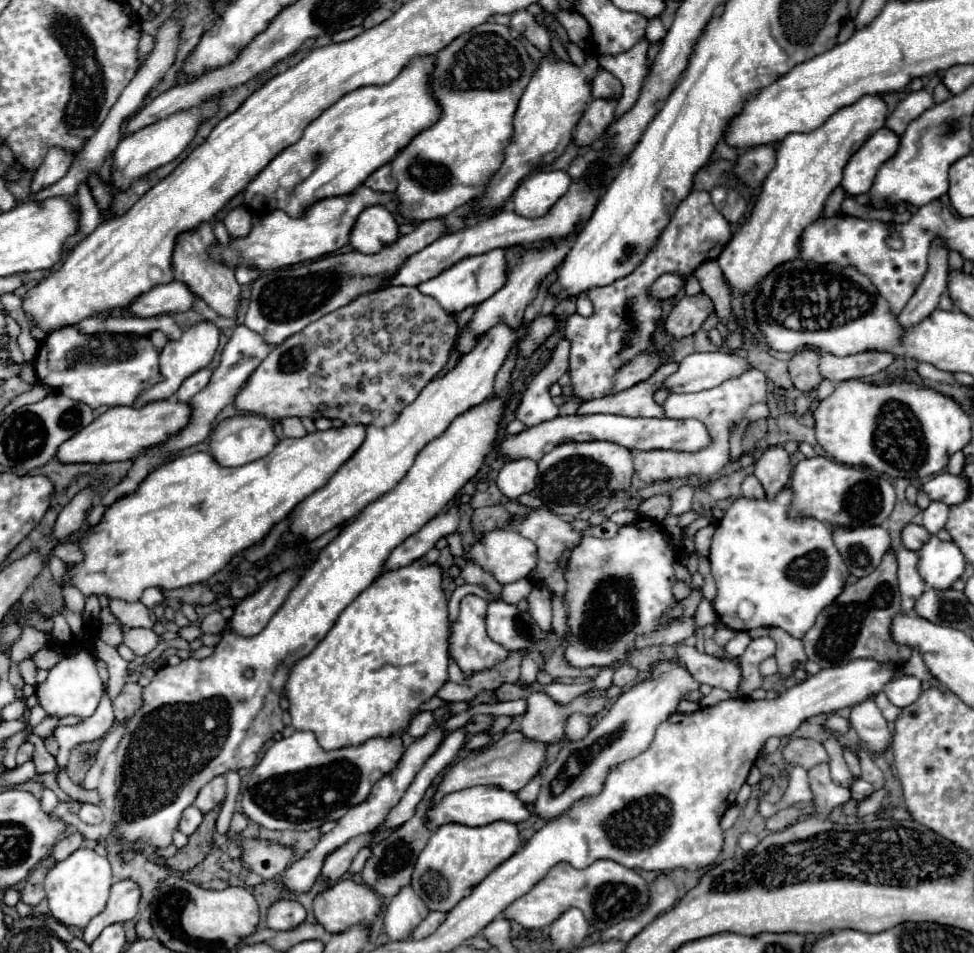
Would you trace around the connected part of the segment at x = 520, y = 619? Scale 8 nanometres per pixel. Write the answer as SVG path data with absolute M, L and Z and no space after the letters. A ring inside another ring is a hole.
M504 601L488 603L486 629L490 639L508 651L528 651L550 635L550 631L538 627L530 613Z

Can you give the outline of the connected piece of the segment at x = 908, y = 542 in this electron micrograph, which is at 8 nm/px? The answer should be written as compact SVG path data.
M908 523L902 529L902 543L906 549L912 549L912 551L918 551L918 547L922 547L922 543L926 543L928 537L930 533L924 527L914 525L914 523Z

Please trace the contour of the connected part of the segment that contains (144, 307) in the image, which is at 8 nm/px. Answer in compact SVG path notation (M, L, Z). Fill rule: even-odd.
M172 281L168 285L158 285L152 287L138 303L132 303L126 311L134 313L138 317L154 317L162 313L184 313L192 309L194 301L198 297L182 283L182 281Z

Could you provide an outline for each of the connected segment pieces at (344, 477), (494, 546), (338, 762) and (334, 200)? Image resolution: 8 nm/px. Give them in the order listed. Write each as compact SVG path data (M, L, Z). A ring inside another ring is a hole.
M540 313L528 323L520 323L518 327L510 327L508 323L500 321L494 325L478 343L476 347L466 353L460 363L448 371L442 379L430 381L418 399L402 411L402 415L388 427L368 427L366 439L360 449L330 477L330 481L306 497L296 509L290 531L300 533L306 539L316 539L328 529L356 517L364 507L386 495L392 487L396 487L408 469L412 467L416 455L434 439L438 439L450 423L466 413L468 409L484 403L492 395L494 377L510 357L510 351L516 345L516 357L532 357L534 351L552 335L556 333L560 321L554 313Z
M494 529L490 533L484 533L484 537L476 545L472 545L466 559L484 569L486 573L490 573L498 583L506 585L530 575L536 563L536 547L534 543L530 543L530 539L522 537L514 529Z
M294 731L294 735L274 741L254 767L242 795L242 813L266 829L314 829L324 821L338 821L350 807L362 803L372 785L388 775L404 755L400 735L390 739L370 739L358 747L322 751L314 733Z
M360 185L356 191L340 197L326 197L318 203L314 203L304 217L294 219L288 217L284 211L272 211L266 217L256 217L254 227L246 239L232 239L230 247L218 245L218 255L226 259L232 267L240 263L252 263L258 269L278 269L310 259L318 259L326 253L334 253L340 247L348 245L350 231L358 219L358 215L372 207L372 205L386 205L394 201L394 193L380 193L366 185Z

